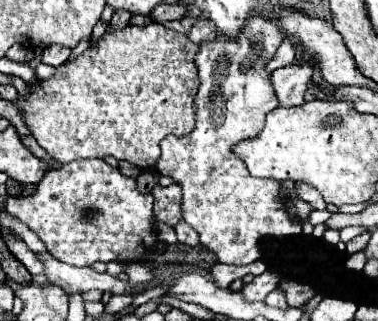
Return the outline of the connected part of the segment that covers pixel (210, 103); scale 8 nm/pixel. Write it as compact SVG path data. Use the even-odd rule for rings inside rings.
M249 17L249 25L245 25L245 29L241 31L241 37L225 37L225 35L217 35L213 41L201 41L199 43L199 51L195 55L195 65L199 69L199 79L201 79L201 87L199 87L199 93L197 93L197 127L193 129L193 133L185 135L185 137L175 137L175 135L169 135L161 141L161 157L155 165L155 169L161 173L161 175L169 175L173 179L173 183L181 185L183 189L183 211L189 215L189 225L199 233L199 239L201 239L201 245L207 247L209 251L213 251L217 255L217 261L219 263L227 263L227 265L247 265L247 263L253 263L253 261L259 261L263 257L263 249L261 249L261 241L265 239L279 239L279 241L285 241L287 237L299 237L301 235L301 221L289 217L287 213L287 197L281 195L281 183L279 181L273 181L273 179L257 179L257 177L251 177L247 165L233 153L233 147L245 139L253 139L257 137L257 133L261 133L263 125L265 125L265 115L271 113L273 109L277 109L279 101L277 101L277 95L275 95L275 89L273 89L273 83L271 83L271 73L267 71L267 63L273 59L277 47L281 45L281 41L285 39L285 33L281 33L281 27L267 19L267 17Z

